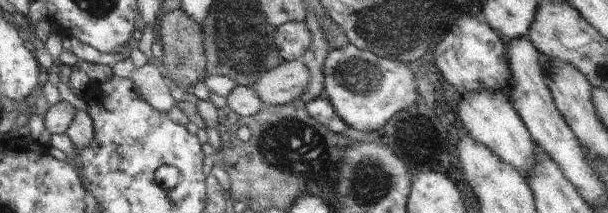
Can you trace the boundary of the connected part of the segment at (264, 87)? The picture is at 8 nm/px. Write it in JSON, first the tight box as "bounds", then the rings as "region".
{"bounds":[251,59,311,106],"region":[[[301,59],[286,60],[272,71],[266,71],[251,83],[251,89],[260,95],[266,106],[294,103],[308,87],[311,74]]]}

